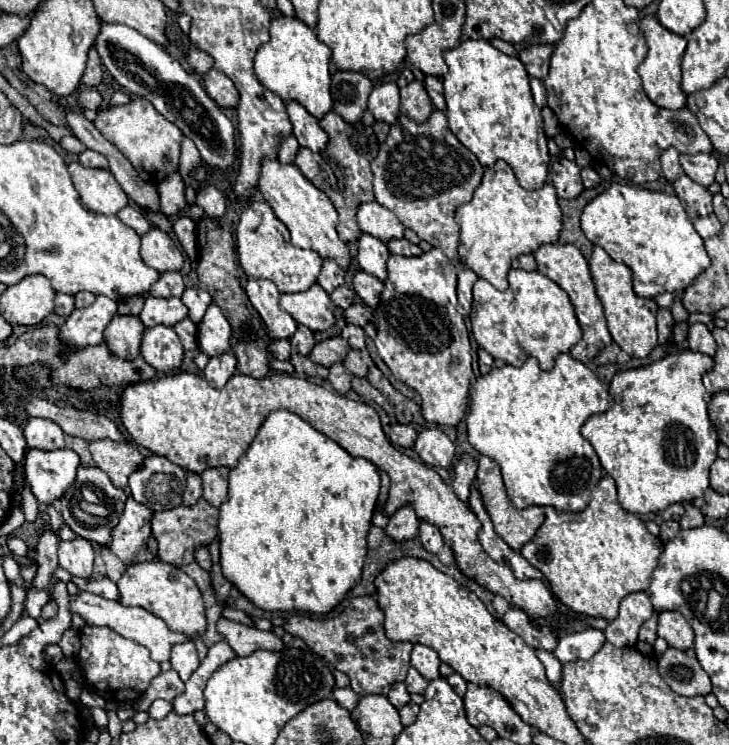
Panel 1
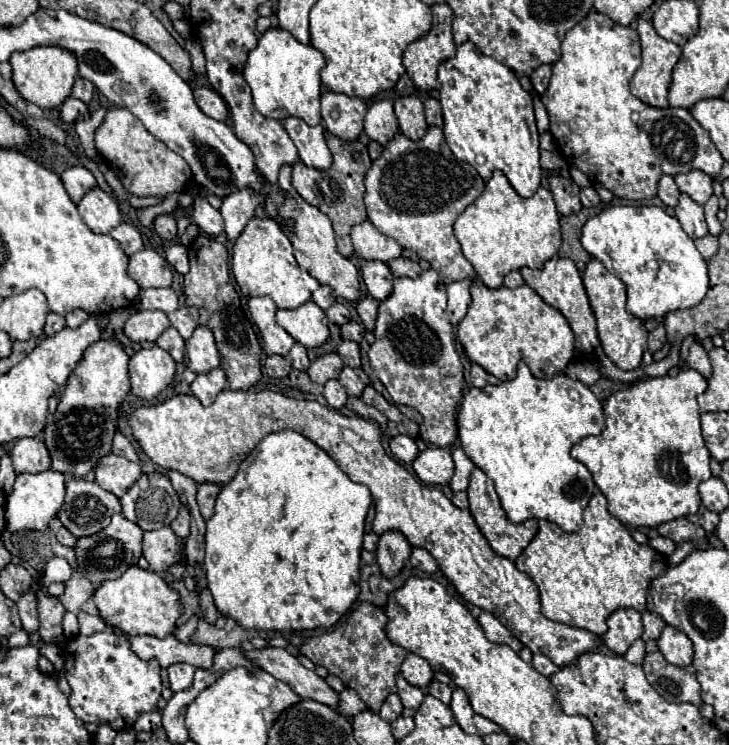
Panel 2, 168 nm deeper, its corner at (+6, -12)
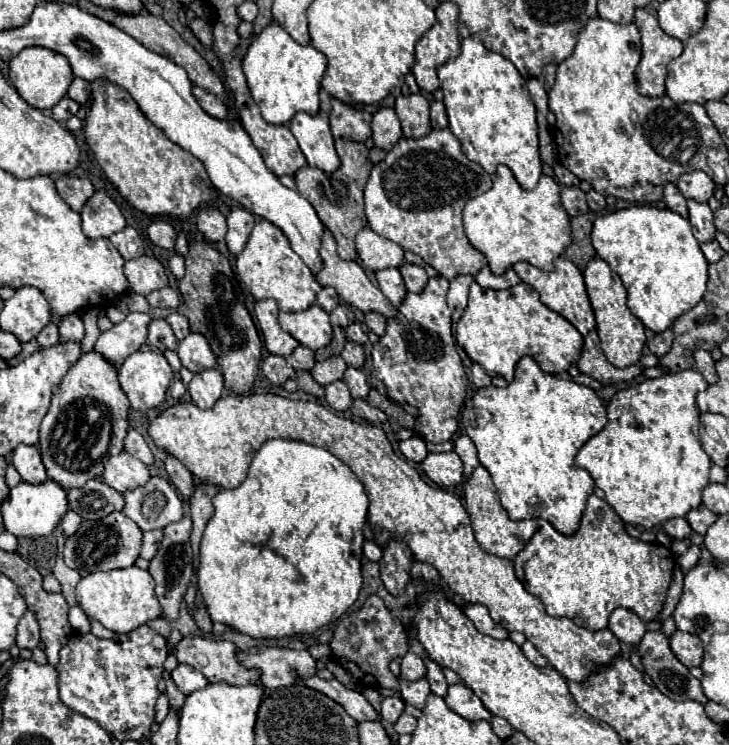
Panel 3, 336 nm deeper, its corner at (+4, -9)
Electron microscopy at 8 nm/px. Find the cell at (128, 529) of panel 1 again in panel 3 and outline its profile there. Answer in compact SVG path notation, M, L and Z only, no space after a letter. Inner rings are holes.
M111 513L99 521L83 521L79 529L65 541L65 549L63 549L65 565L79 571L81 575L131 567L139 557L141 537L143 537L143 531L123 513Z

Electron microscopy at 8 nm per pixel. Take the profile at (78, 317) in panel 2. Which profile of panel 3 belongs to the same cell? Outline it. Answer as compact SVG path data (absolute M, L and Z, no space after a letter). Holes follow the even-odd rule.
M71 313L67 317L61 319L59 323L59 343L79 343L85 335L85 327L83 327L83 319L77 313Z

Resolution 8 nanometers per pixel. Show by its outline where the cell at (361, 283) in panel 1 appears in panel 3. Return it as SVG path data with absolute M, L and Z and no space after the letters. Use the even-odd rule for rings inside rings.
M367 313L367 315L365 315L365 323L367 323L367 327L369 327L375 335L383 335L385 329L387 329L387 319L385 319L383 315L379 315L379 313Z

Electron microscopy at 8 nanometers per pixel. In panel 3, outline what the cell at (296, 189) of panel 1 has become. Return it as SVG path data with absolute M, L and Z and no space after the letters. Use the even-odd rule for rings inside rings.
M327 231L323 235L323 245L321 245L321 259L323 259L323 269L319 271L319 275L315 277L321 285L327 285L327 287L333 287L341 299L345 299L349 305L357 307L359 311L363 313L369 313L369 311L375 311L375 313L381 313L385 317L395 317L397 315L397 307L391 305L385 295L381 293L379 287L375 287L369 277L365 275L365 271L359 267L357 261L343 261L339 255L337 255L337 243L333 239L333 235Z

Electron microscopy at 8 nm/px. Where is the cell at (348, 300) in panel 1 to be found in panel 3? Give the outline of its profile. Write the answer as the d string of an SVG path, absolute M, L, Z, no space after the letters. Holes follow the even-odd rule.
M339 305L337 309L333 309L331 313L331 325L333 327L347 327L355 321L355 315L353 315L353 309L349 309L349 305Z

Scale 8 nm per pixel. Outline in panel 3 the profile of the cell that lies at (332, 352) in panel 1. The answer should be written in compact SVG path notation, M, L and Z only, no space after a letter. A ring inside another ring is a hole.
M335 355L335 357L329 357L329 359L321 361L321 363L317 363L317 365L311 369L311 375L313 375L313 379L315 379L319 385L325 387L325 385L341 379L343 373L345 373L345 369L347 369L347 365L345 365L343 357Z

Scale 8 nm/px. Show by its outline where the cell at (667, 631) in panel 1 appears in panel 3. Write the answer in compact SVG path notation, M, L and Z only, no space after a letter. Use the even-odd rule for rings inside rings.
M675 631L671 635L671 649L685 667L699 667L703 661L703 643L697 635Z

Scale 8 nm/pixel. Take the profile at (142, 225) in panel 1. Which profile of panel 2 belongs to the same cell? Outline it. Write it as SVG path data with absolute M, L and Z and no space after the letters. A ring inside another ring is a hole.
M121 222L121 224L119 224L119 226L115 226L109 234L111 234L115 240L119 240L119 242L121 242L123 250L127 252L127 256L131 256L131 254L135 254L135 252L143 250L141 234L139 234L139 232L137 232L137 228L135 228L135 226L131 226L131 224Z

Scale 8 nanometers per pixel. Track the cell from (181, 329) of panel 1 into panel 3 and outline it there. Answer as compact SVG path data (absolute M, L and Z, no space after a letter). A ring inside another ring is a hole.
M151 319L147 329L149 329L149 335L147 335L149 345L153 345L155 349L161 349L161 351L177 349L179 341L175 341L175 335L171 333L171 327L167 325L165 319Z

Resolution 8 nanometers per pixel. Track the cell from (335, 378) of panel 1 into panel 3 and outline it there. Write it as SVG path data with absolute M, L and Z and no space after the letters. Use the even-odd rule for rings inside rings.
M343 381L329 383L325 387L325 391L327 391L325 399L327 399L327 403L329 403L331 409L335 409L335 411L347 411L351 407L353 397L351 397L351 393L349 393L349 389L347 389L347 385Z

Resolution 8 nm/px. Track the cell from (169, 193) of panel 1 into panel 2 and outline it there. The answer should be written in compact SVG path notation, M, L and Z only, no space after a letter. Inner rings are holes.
M159 214L153 222L153 228L165 240L175 240L177 238L177 222L171 214Z

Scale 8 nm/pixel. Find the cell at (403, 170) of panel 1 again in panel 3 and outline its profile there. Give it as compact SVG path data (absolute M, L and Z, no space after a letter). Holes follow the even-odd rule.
M433 129L421 139L399 139L387 157L373 167L365 185L365 215L377 235L395 241L403 251L417 253L425 263L435 267L439 275L453 281L459 275L477 275L487 265L485 255L469 243L461 219L465 203L487 189L491 189L491 175L463 155L459 139L449 129Z

